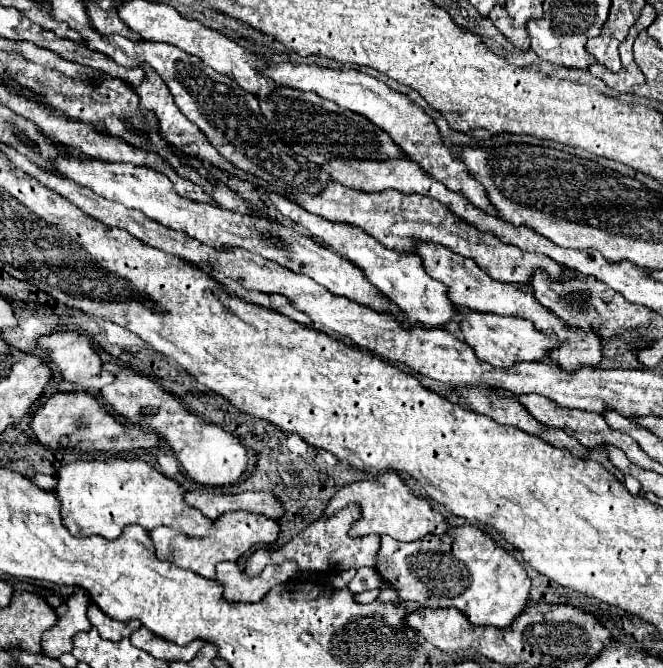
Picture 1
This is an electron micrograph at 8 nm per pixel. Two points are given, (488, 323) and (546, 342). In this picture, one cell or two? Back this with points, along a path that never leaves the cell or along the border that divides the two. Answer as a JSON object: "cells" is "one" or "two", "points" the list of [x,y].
{"cells":"one","points":[[517,329]]}

